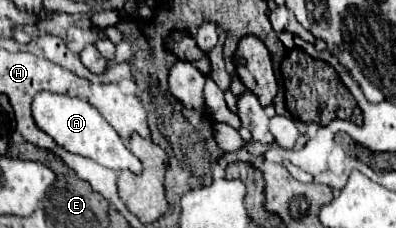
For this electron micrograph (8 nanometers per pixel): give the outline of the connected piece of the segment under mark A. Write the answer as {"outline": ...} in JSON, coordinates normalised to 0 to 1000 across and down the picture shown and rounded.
{"outline":[[[104,399],[83,434],[83,522],[98,566],[109,566],[119,592],[139,610],[144,636],[159,654],[225,689],[260,732],[275,741],[326,741],[336,759],[356,759],[356,706],[316,645],[311,610],[295,592],[295,575],[260,522],[260,504],[220,443],[199,425],[174,425],[154,408],[129,408],[129,399]]]}

